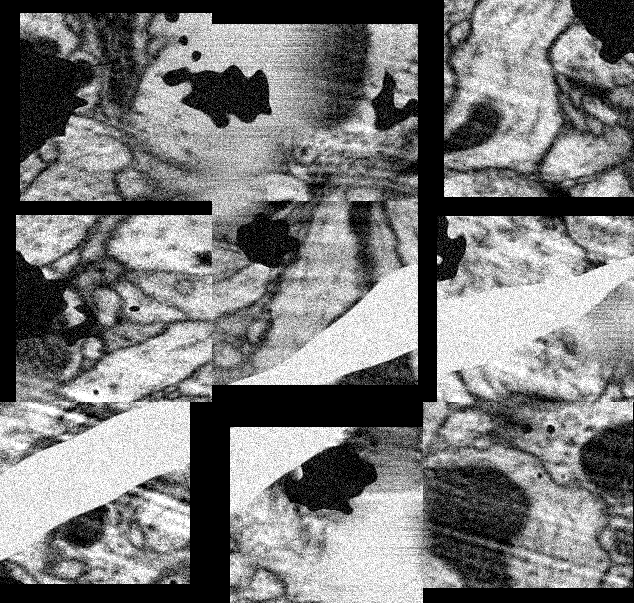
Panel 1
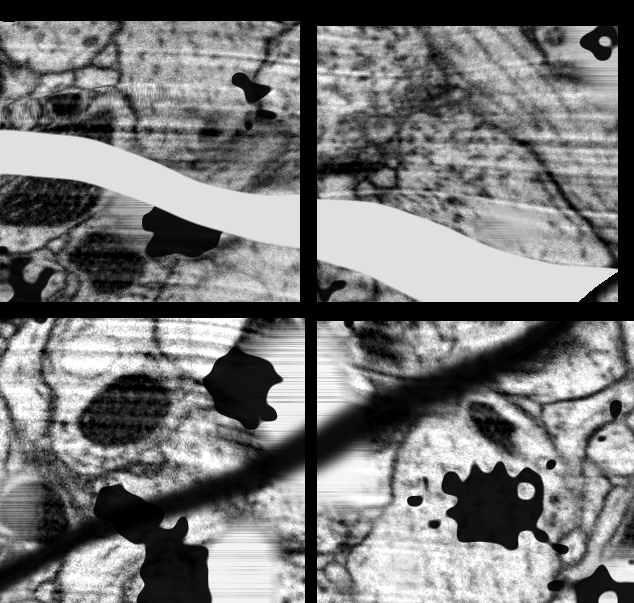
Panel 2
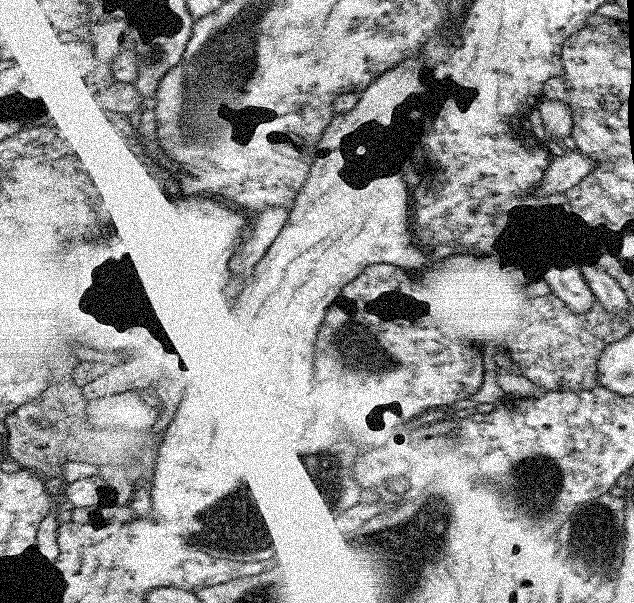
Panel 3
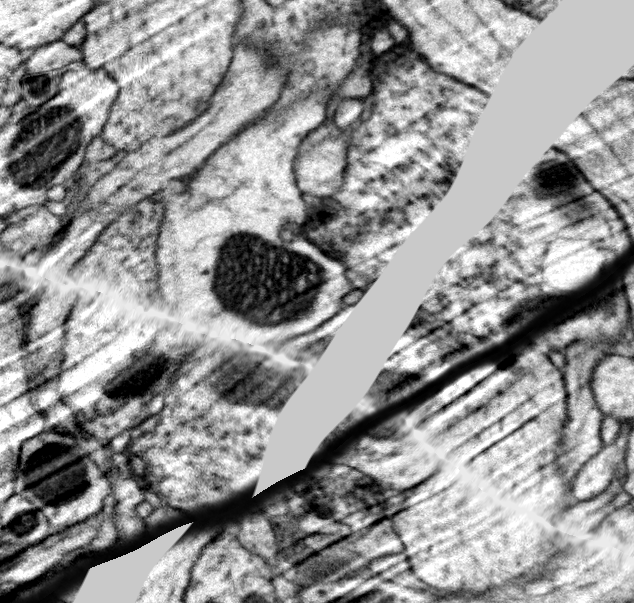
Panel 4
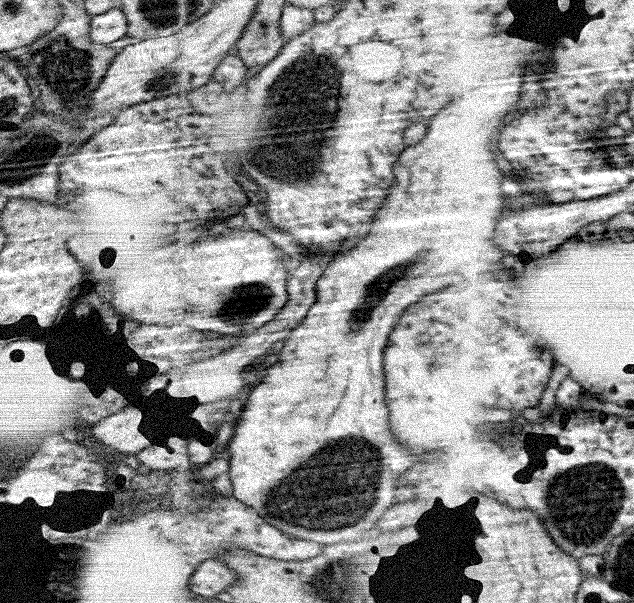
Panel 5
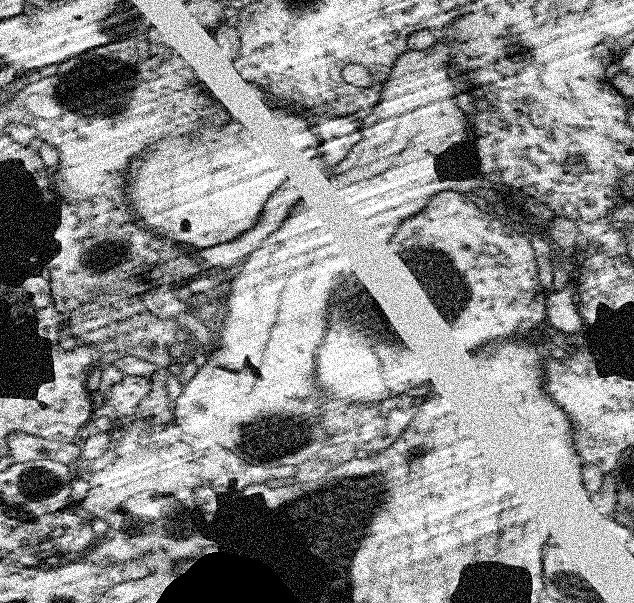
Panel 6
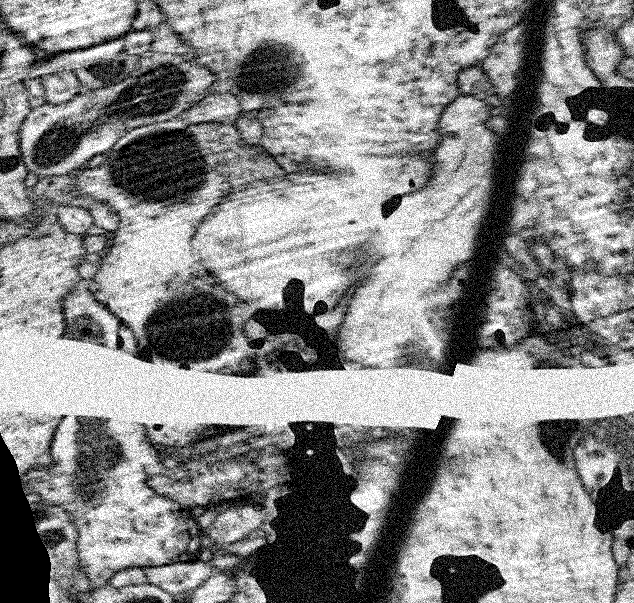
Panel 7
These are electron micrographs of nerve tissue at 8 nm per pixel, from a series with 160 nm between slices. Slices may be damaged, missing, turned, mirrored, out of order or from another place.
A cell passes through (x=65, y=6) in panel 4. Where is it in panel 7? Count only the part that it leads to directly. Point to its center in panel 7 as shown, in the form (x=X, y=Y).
(x=55, y=15)

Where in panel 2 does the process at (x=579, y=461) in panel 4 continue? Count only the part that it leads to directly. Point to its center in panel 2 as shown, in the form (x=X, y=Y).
(x=571, y=424)

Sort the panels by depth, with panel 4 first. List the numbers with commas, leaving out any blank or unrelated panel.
4, 2, 7, 6, 3, 5, 1

